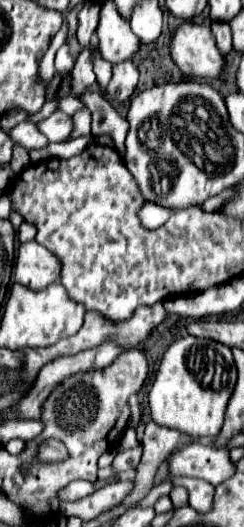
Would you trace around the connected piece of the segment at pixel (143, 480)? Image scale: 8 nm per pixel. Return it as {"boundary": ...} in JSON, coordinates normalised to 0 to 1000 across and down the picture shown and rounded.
{"boundary":[[[611,795],[611,803],[594,806],[594,825],[578,833],[586,867],[561,882],[561,920],[504,949],[500,958],[537,960],[570,954],[619,932],[643,886],[693,867],[693,860],[725,848],[734,837],[742,837],[742,822],[701,814],[693,818],[652,814],[652,806],[635,806],[627,797]]]}

